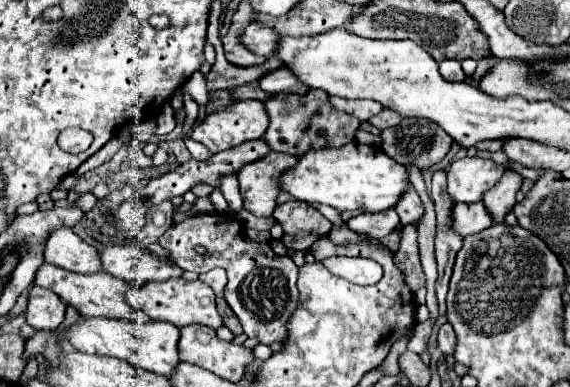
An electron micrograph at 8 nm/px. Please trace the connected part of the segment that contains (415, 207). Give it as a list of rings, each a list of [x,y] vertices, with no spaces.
[[[410,186],[410,192],[406,192],[406,196],[402,196],[402,200],[396,204],[396,212],[400,214],[402,226],[420,224],[420,220],[424,216],[424,204],[422,204],[420,196],[416,194],[414,186]]]

